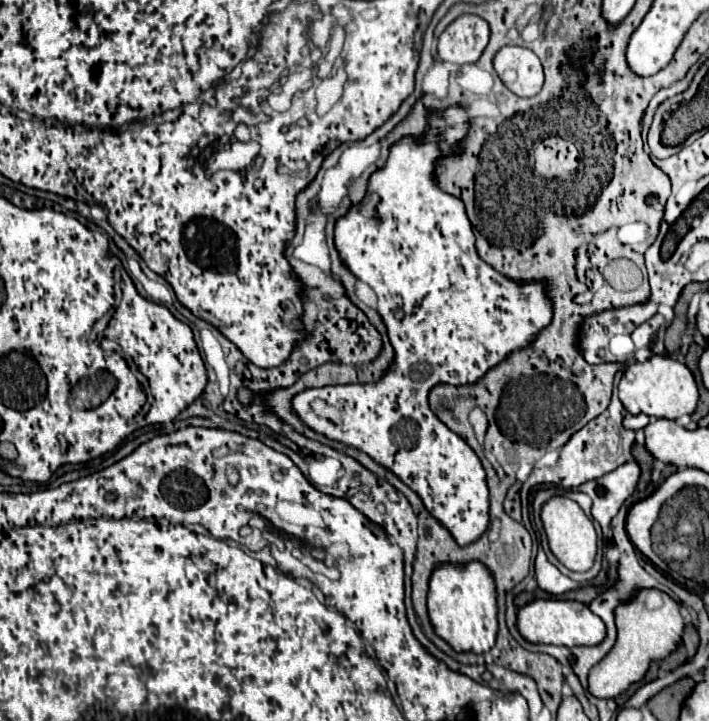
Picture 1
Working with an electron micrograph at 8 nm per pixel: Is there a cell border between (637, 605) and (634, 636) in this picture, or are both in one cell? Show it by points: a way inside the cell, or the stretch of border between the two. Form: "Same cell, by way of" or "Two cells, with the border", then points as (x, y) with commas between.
Same cell, by way of (634, 621)

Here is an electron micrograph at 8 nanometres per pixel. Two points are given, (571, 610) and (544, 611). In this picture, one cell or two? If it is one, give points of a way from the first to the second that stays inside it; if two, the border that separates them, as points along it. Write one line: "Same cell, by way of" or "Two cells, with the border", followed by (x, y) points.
Same cell, by way of (557, 607)

